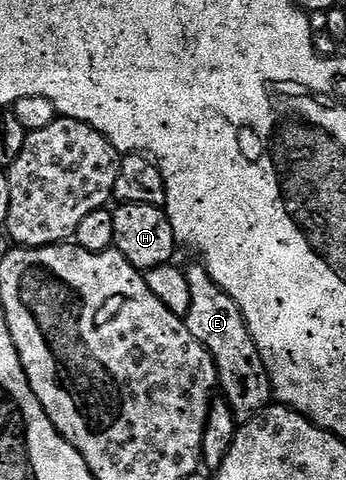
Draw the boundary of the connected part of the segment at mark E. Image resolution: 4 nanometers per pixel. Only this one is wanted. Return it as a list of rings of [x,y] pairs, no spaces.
[[[201,264],[185,267],[188,288],[192,288],[192,304],[185,316],[188,332],[196,336],[214,361],[218,370],[218,384],[221,397],[229,404],[239,419],[246,420],[265,410],[272,402],[270,378],[258,355],[256,344],[246,326],[240,308],[208,276]]]

